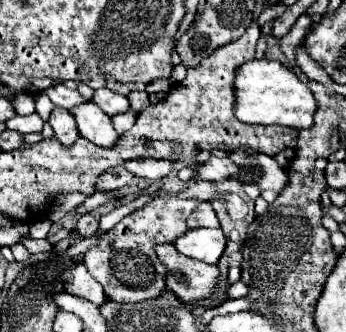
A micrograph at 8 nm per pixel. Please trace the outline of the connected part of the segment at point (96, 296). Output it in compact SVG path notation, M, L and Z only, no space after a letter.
M74 262L70 268L60 272L60 280L64 282L64 290L72 296L80 296L84 300L90 300L92 304L100 306L106 302L104 290L100 284L90 276L90 272L84 268L82 262Z

